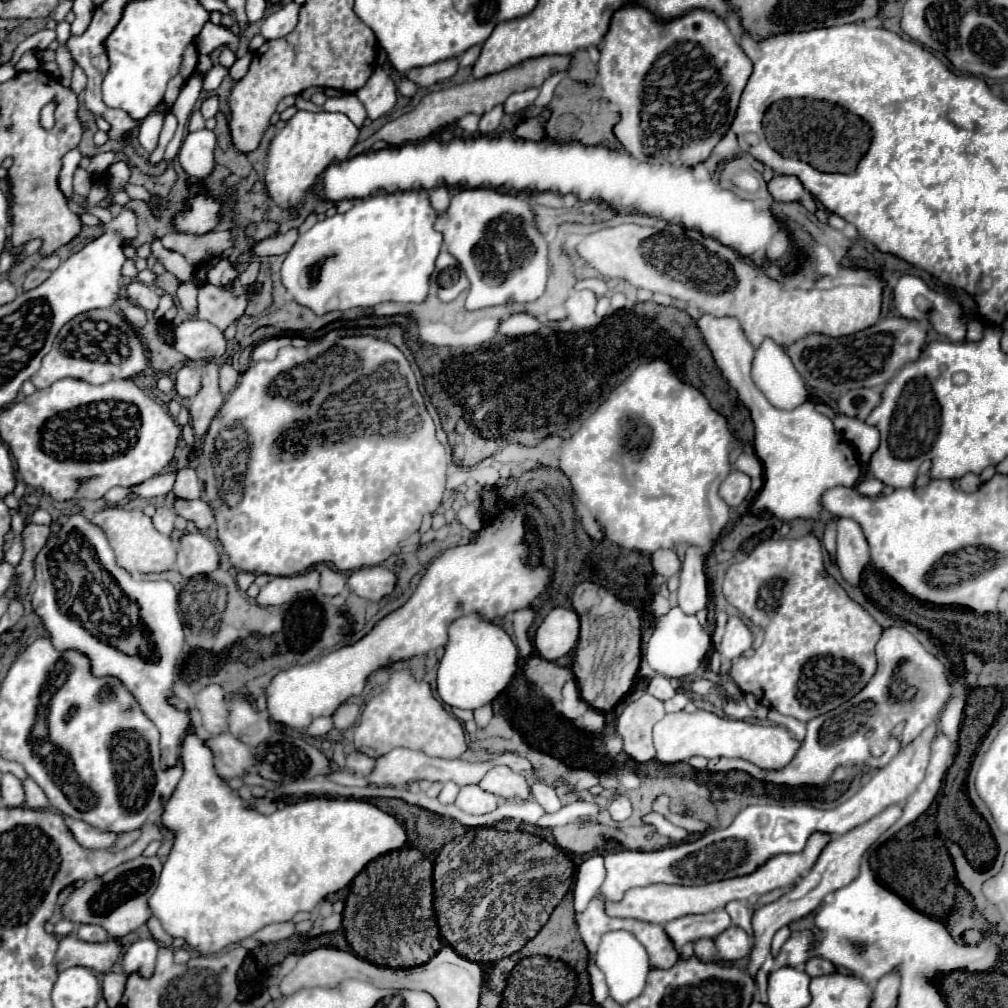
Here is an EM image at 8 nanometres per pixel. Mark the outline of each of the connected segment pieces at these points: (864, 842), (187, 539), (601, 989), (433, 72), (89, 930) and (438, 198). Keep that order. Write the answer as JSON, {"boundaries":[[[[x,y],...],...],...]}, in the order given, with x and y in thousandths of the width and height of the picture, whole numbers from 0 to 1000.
{"boundaries":[[[[885,799],[881,803],[877,803],[873,809],[869,809],[867,813],[859,814],[855,820],[847,820],[847,824],[841,824],[839,828],[829,828],[813,846],[812,854],[808,856],[808,860],[786,880],[786,884],[778,886],[772,894],[754,900],[748,908],[746,908],[746,920],[748,920],[748,939],[744,945],[744,959],[742,963],[746,967],[750,967],[752,959],[758,955],[758,951],[764,947],[764,934],[768,930],[768,926],[782,918],[784,914],[796,912],[800,908],[804,908],[806,904],[810,904],[813,900],[813,896],[817,894],[817,890],[821,886],[827,886],[833,880],[839,880],[841,876],[845,876],[851,866],[853,866],[853,852],[857,848],[857,844],[895,809],[895,803],[891,799]]],[[[196,527],[181,531],[181,535],[177,537],[175,564],[183,572],[210,568],[216,564],[216,561],[218,561],[218,547],[204,531]]],[[[585,953],[583,955],[583,965],[585,965],[585,975],[587,975],[587,989],[591,997],[597,997],[603,989],[603,979],[601,979],[601,971],[597,967],[597,963],[593,963],[591,955]]],[[[444,59],[444,61],[437,61],[437,63],[431,63],[431,64],[425,64],[425,66],[417,66],[417,68],[411,68],[411,70],[405,70],[403,76],[407,80],[411,80],[413,84],[417,86],[427,86],[438,78],[444,78],[452,72],[454,68],[454,59]]],[[[81,916],[77,920],[77,926],[75,926],[77,932],[81,934],[89,934],[89,936],[99,936],[99,934],[105,934],[107,932],[107,926],[97,920],[97,918],[89,918],[89,916]]],[[[433,186],[433,188],[429,188],[429,189],[427,189],[427,201],[429,201],[429,205],[431,205],[435,211],[442,209],[442,205],[444,205],[444,201],[446,201],[446,189],[444,189],[442,186]]]]}

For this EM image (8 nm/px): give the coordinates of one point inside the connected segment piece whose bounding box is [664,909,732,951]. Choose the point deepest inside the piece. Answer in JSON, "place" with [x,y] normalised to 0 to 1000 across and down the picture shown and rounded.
{"place":[675,924]}

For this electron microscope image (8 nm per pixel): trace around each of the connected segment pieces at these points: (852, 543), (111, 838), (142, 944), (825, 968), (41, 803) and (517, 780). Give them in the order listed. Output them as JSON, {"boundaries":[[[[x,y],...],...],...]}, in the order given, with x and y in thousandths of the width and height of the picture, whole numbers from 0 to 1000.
{"boundaries":[[[[831,515],[831,563],[835,574],[847,582],[861,559],[861,539],[853,521],[845,515]]],[[[69,813],[67,820],[73,826],[75,834],[87,842],[109,842],[115,838],[115,832],[117,832],[117,828],[109,828],[107,824],[105,826],[97,824],[95,820],[89,820],[87,816],[81,816],[75,813]]],[[[139,932],[139,934],[131,936],[121,951],[123,967],[129,967],[133,963],[137,963],[141,967],[151,967],[157,941],[159,941],[159,938],[153,932]]],[[[806,949],[800,953],[798,957],[798,963],[804,967],[804,969],[812,969],[812,967],[819,967],[819,965],[825,965],[829,959],[819,953],[819,951],[812,951],[812,949]]],[[[26,773],[24,785],[26,785],[26,801],[30,801],[30,803],[50,803],[50,795],[46,793],[46,787],[42,785],[42,781],[38,781],[38,777],[34,777],[32,773]]],[[[490,761],[484,769],[476,775],[480,785],[486,785],[500,793],[524,793],[526,791],[526,777],[516,767],[508,767],[504,761]]]]}

